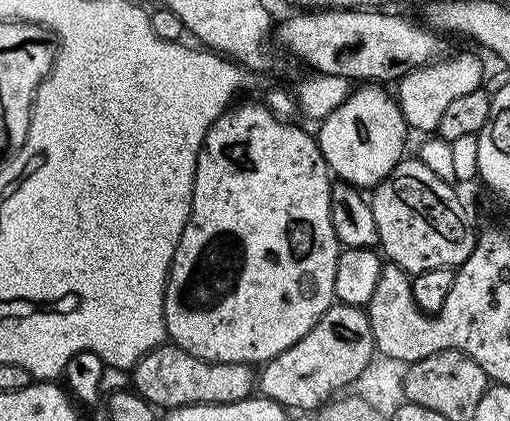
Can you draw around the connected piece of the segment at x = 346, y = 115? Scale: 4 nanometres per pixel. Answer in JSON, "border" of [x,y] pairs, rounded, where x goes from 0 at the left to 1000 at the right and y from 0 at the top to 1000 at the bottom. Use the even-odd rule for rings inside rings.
{"border":[[[698,204],[690,214],[688,228],[661,259],[653,259],[653,268],[645,268],[641,283],[624,295],[622,328],[625,352],[633,366],[633,380],[643,392],[647,413],[659,428],[686,435],[688,442],[706,449],[733,449],[782,390],[782,380],[792,375],[794,359],[790,359],[790,347],[796,344],[798,318],[802,318],[798,290],[790,283],[780,242],[769,228],[765,235],[743,207],[749,204]]]}

